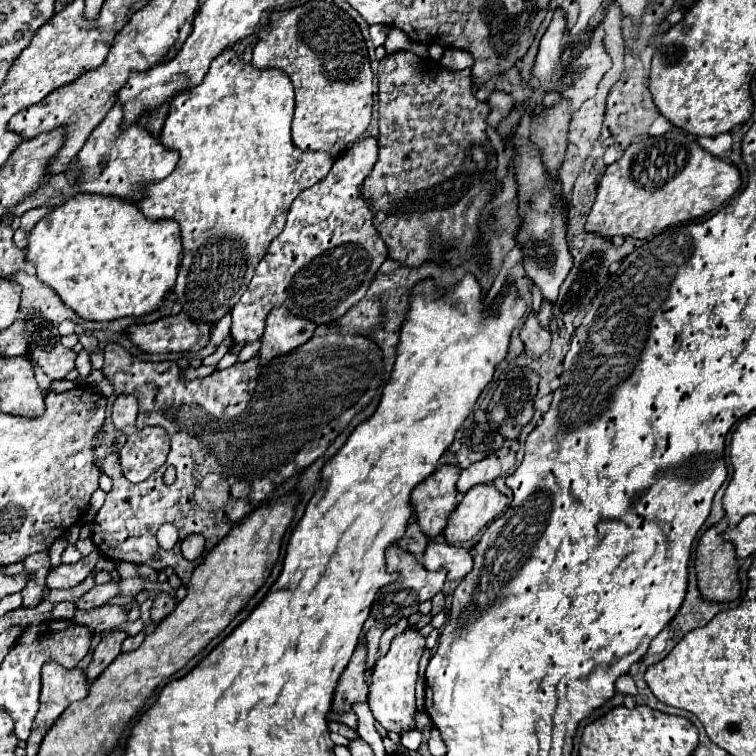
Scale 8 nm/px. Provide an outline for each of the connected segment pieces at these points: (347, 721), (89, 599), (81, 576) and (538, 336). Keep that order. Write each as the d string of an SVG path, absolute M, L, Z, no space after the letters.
M349 710L349 714L333 714L333 712L329 712L329 718L335 720L335 722L341 722L345 726L349 726L351 730L357 730L357 716L355 716L353 710Z
M111 580L109 584L97 584L87 594L83 594L79 600L75 600L75 608L79 608L79 610L99 608L99 606L107 604L109 600L113 600L117 596L117 592L119 592L117 580Z
M93 550L89 556L81 558L75 564L69 564L69 566L63 564L63 566L51 570L47 576L47 588L73 588L73 586L81 584L91 574L97 560L99 560L99 552Z
M531 312L529 318L525 320L523 328L521 328L521 340L525 344L525 350L533 356L541 356L543 352L549 350L549 344L551 344L551 334L549 330L545 330L539 320L537 320L537 314Z

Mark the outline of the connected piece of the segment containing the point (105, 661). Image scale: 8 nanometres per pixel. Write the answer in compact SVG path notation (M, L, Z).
M115 630L109 636L103 636L103 640L95 648L93 660L87 668L89 682L95 682L99 678L99 674L121 654L121 644L125 638L127 638L127 632L123 632L123 630Z

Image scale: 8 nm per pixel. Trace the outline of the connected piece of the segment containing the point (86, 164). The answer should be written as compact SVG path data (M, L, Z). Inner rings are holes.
M115 104L101 120L101 124L91 132L89 140L77 154L81 178L77 184L69 184L69 196L79 192L91 192L137 202L143 198L143 184L167 178L175 170L177 160L179 160L177 150L165 148L145 128L137 124L123 128L123 106Z

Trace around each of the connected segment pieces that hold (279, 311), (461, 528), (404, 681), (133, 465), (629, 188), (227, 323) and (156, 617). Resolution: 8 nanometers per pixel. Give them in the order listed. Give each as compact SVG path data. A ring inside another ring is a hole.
M285 306L273 308L267 318L263 344L259 350L261 364L267 364L269 360L273 360L281 354L287 354L287 352L295 350L297 346L305 344L313 336L315 328L317 328L315 322L297 318L295 314L285 310Z
M479 484L471 488L463 496L461 504L451 512L443 532L445 540L453 546L471 540L481 528L495 520L507 504L507 496L503 496L493 484Z
M407 628L399 636L393 638L389 652L377 660L369 684L369 708L375 720L389 732L405 732L415 728L413 714L416 713L415 688L418 679L419 660L425 650L425 638L415 630Z
M147 426L133 434L119 452L124 476L130 482L143 482L159 466L165 464L169 454L169 434L159 426Z
M667 132L657 138L647 136L633 142L621 160L607 166L585 230L601 238L651 238L667 226L703 218L729 200L739 186L741 176L733 164L711 156L683 132Z
M225 314L213 328L211 332L211 344L219 346L227 336L229 336L229 330L231 330L231 314Z
M159 594L151 608L151 622L159 624L163 618L167 618L173 612L173 608L175 608L175 600L169 594Z

